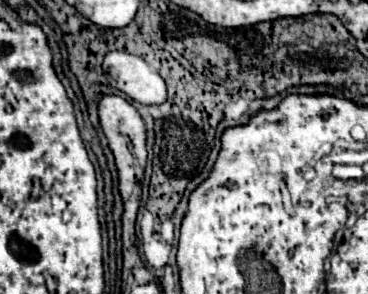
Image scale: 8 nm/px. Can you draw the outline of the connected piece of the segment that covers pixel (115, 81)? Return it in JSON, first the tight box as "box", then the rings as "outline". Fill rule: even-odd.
{"box":[102,52,166,104],"outline":[[[110,52],[102,64],[108,82],[128,94],[140,104],[162,104],[166,102],[164,78],[148,66],[140,56],[128,52]]]}

